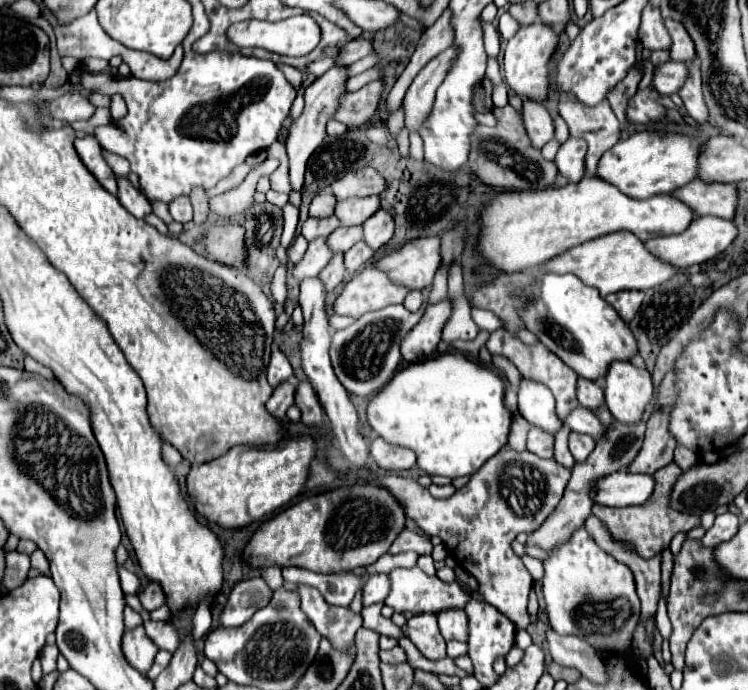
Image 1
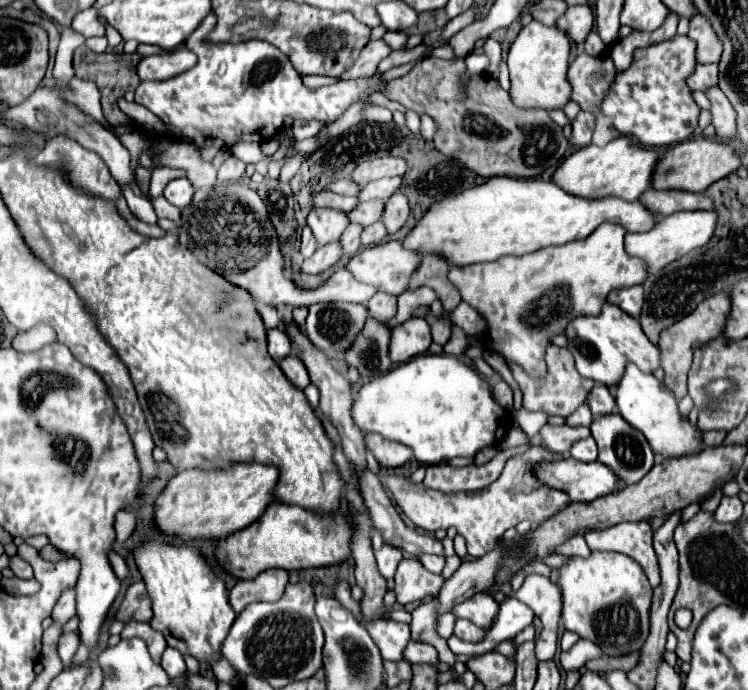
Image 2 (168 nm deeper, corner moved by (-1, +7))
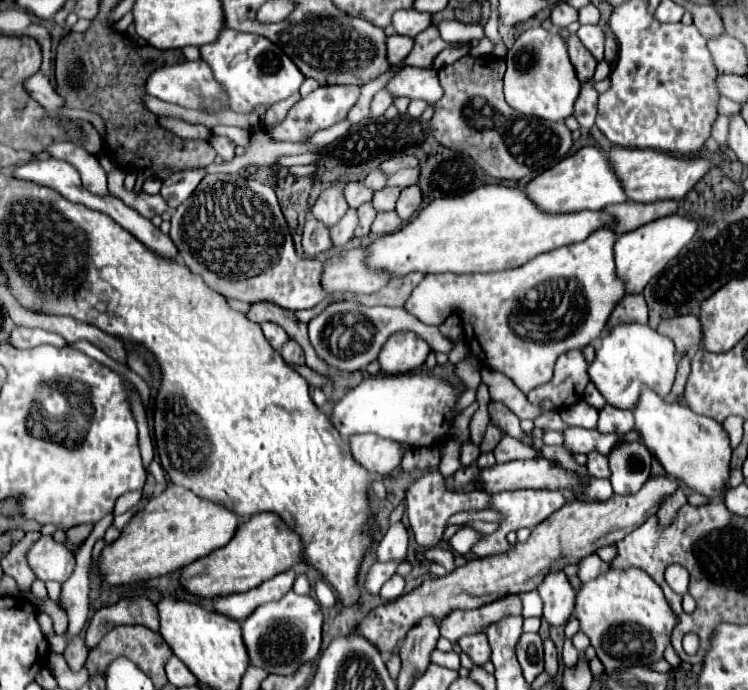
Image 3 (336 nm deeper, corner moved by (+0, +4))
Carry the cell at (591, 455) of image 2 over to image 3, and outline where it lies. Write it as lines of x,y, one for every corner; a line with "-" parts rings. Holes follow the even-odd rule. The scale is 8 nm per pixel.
590,453
588,455
588,473
592,477
602,477
602,479
610,479
610,467
608,467
608,457
598,455
598,453

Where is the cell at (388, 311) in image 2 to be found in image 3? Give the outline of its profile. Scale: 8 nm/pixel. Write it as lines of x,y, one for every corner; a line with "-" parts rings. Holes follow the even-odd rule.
596,229
584,241
536,255
516,269
470,275
426,275
404,307
426,325
440,325
452,311
456,311
462,319
466,337
464,343
478,357
478,361
484,367
504,373
522,393
530,393
534,387
546,383
552,377
554,363
562,353
570,349
582,349
592,339
602,335
612,309
626,293
624,283
616,277
614,271
614,241
616,233
610,229

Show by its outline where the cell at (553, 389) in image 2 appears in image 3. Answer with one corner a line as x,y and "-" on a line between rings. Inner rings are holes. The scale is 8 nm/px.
574,349
558,357
554,367
554,377
548,383
532,389
528,393
528,399
532,403
540,403
542,399
552,399
552,403
558,409
564,409
582,399
588,381
590,381
588,363
584,361
582,351

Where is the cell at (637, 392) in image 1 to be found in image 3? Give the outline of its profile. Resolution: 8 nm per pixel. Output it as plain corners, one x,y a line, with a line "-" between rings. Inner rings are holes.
646,389
634,409
636,431
640,431
646,447
656,455
670,477
682,481
684,487
710,499
722,497
730,477
732,447
724,427
704,415
692,413
686,405
666,405
664,399

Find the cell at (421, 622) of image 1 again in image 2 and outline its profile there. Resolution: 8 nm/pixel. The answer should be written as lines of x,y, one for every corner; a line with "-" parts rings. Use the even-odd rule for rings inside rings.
451,612
439,616
439,618
437,618
437,626
435,626
437,634
447,640
447,638
453,634
453,622
455,622
455,616
451,616

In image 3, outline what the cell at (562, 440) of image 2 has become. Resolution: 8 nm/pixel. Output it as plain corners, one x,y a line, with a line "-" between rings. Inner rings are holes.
570,427
564,431
564,445
572,449
574,453
592,453
598,451
602,455
610,455
610,451
620,443
632,443
642,441
638,431
630,431
626,435
602,435
596,429
582,429
582,427

